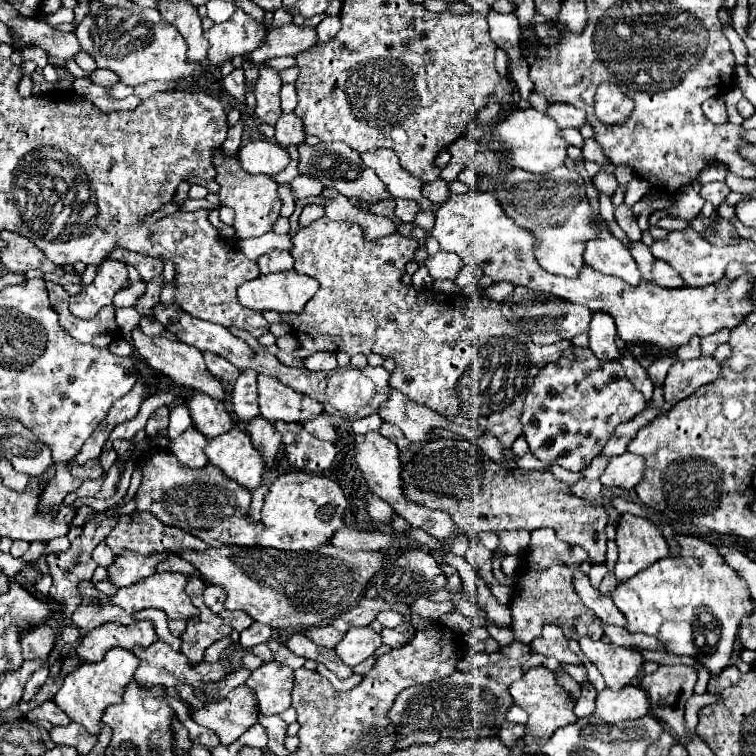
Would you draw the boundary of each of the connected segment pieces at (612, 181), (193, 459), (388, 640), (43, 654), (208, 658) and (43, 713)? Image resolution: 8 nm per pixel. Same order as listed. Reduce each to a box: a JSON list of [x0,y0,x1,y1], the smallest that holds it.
[[594,170,618,196],[170,426,208,468],[380,624,416,648],[22,626,56,666],[203,636,232,664],[28,702,70,726]]

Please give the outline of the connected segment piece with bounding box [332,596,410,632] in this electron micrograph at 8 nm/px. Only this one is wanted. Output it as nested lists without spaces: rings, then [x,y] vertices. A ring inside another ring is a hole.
[[[378,596],[378,598],[372,598],[372,600],[362,598],[356,608],[352,608],[350,612],[338,616],[338,618],[332,622],[332,626],[338,628],[338,630],[342,630],[342,632],[348,632],[350,628],[356,628],[356,626],[368,626],[368,624],[370,624],[372,620],[376,620],[376,616],[378,616],[380,612],[384,612],[384,610],[396,610],[396,612],[400,612],[400,614],[404,614],[404,616],[410,614],[410,608],[408,608],[406,604],[388,604],[388,602],[382,600],[380,596]]]

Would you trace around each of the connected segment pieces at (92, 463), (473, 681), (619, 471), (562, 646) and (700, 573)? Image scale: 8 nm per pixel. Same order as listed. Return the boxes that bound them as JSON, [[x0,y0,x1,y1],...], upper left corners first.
[[68,460,104,480],[388,654,530,750],[600,452,644,488],[532,626,584,666],[610,534,754,676]]

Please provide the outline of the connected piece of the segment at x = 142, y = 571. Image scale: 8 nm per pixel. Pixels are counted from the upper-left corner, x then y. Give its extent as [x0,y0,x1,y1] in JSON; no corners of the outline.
[108,554,168,588]

